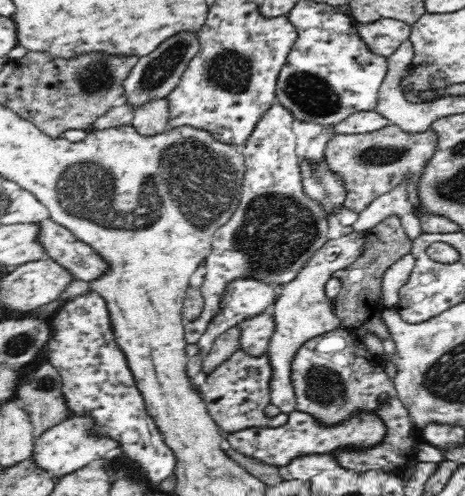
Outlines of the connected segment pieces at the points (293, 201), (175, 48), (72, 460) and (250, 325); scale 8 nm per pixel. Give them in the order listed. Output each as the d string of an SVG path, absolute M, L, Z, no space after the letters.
M275 102L258 120L254 126L250 138L242 146L242 162L245 163L245 172L240 191L240 202L230 216L230 222L217 228L212 236L212 250L205 258L203 265L206 274L201 285L203 309L191 321L183 323L185 328L185 341L187 344L195 344L204 334L209 322L218 314L221 296L229 282L241 278L252 278L264 283L276 285L288 284L294 280L306 261L314 256L314 253L322 248L328 240L328 221L326 211L322 210L317 202L314 202L304 192L302 187L301 169L298 156L296 155L296 137L292 131L294 116L279 102Z
M178 32L168 41L162 42L154 53L148 54L138 60L138 64L130 70L128 78L124 80L124 97L122 101L132 105L132 110L137 106L152 100L164 98L170 94L173 88L180 82L188 62L198 55L199 41L196 32Z
M72 415L71 418L46 430L35 439L31 458L39 468L50 472L50 475L54 475L56 479L76 472L80 468L85 468L90 462L104 458L110 450L119 447L118 441L104 435L95 434L93 432L94 426L95 421L90 416Z
M266 310L240 323L240 349L248 355L260 356L276 330L272 310Z

